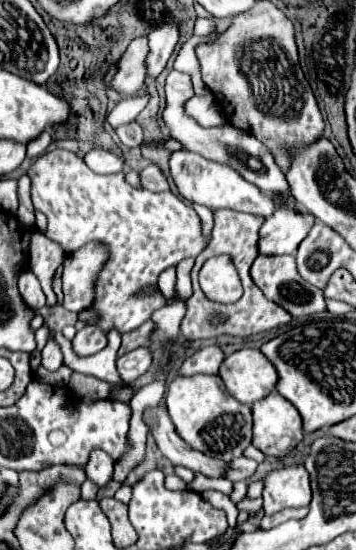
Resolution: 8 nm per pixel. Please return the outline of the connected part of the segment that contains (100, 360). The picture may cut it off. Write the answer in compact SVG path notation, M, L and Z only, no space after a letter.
M58 331L56 333L56 341L62 347L64 353L64 363L72 369L72 371L80 371L80 373L88 373L94 375L96 379L114 383L114 385L122 385L122 379L118 379L118 369L116 369L116 353L120 347L120 335L118 331L108 331L108 347L104 347L102 353L96 353L92 357L80 357L74 355L72 343Z

